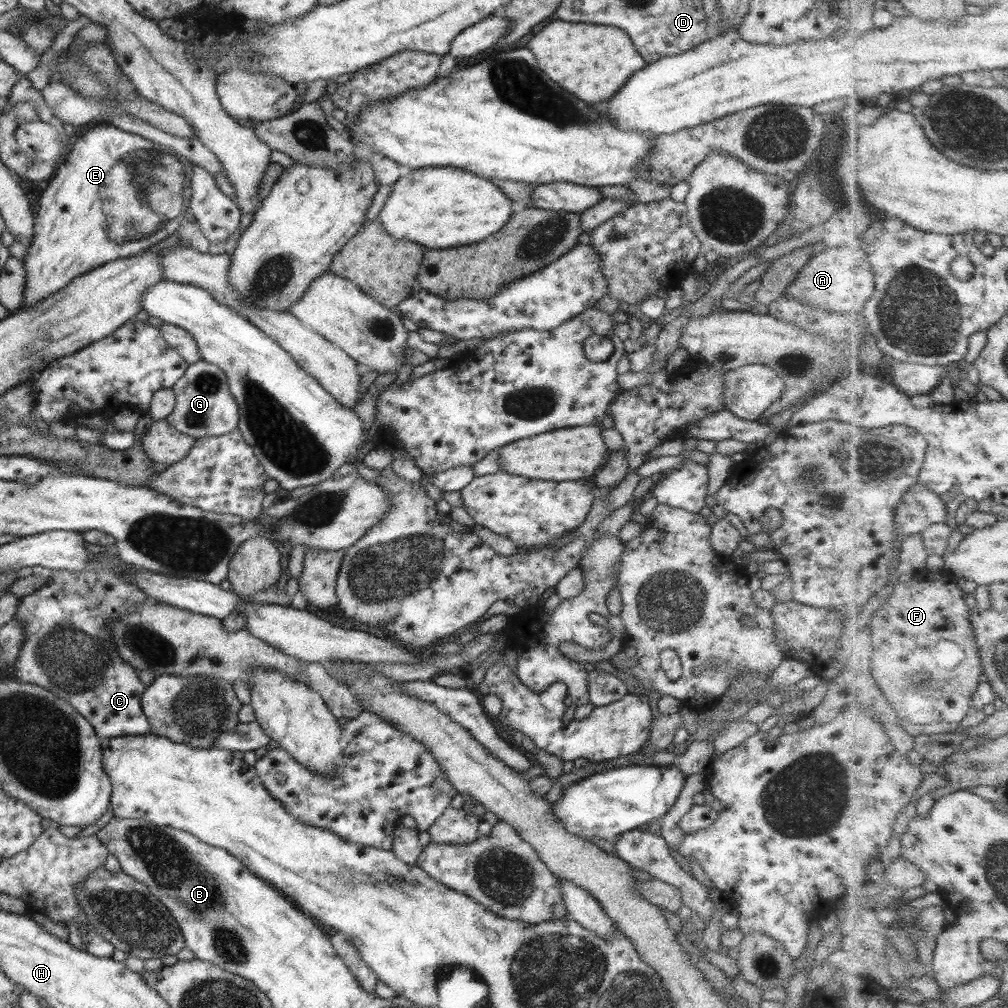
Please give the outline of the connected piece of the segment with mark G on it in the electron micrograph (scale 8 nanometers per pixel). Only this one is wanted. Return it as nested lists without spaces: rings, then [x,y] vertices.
[[[200,359],[188,365],[181,378],[170,388],[174,392],[173,410],[164,418],[171,428],[194,439],[203,436],[221,436],[231,432],[238,423],[238,410],[228,391],[225,374],[214,364],[207,364]]]

